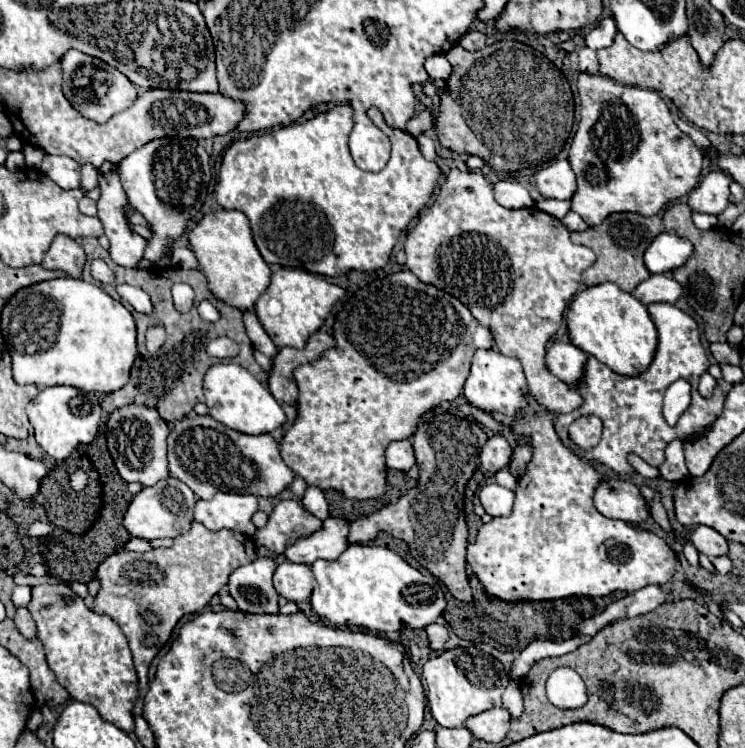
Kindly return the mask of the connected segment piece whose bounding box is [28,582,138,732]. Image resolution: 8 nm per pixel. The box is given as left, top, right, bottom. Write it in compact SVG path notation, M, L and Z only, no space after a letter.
M66 582L58 586L34 586L28 610L38 626L36 636L44 644L48 666L56 674L58 684L68 690L72 700L92 704L104 720L124 732L132 732L132 708L138 698L138 676L120 626L110 616L88 610L84 600L76 596Z

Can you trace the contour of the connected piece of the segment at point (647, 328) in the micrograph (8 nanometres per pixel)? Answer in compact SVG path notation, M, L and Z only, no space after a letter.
M612 282L596 284L578 292L568 306L566 324L570 342L576 348L586 352L588 356L594 356L616 374L624 376L636 376L644 372L644 368L648 368L648 364L652 362L658 344L656 326L646 306Z

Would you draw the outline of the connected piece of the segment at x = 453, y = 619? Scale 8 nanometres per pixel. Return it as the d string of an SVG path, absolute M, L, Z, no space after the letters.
M472 574L472 592L474 592L474 602L472 604L462 604L461 606L448 606L444 612L444 618L448 626L454 630L458 638L470 640L470 642L484 642L490 644L502 652L518 652L526 648L534 640L544 640L548 638L548 624L546 618L536 602L516 602L508 604L500 598L494 598L484 592L484 586L476 576Z

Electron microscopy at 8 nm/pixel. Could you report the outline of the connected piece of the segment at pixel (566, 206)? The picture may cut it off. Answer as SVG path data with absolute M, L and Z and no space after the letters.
M544 199L535 204L535 207L561 220L571 209L571 201Z

